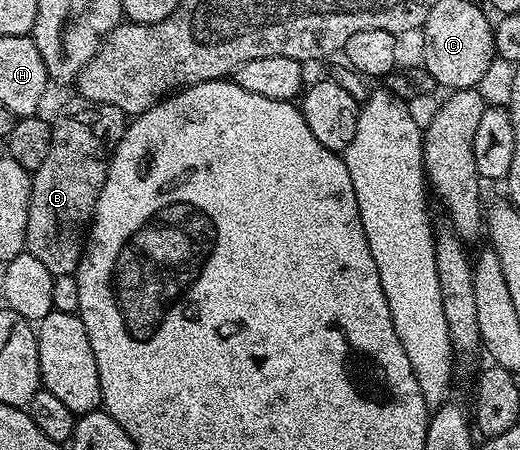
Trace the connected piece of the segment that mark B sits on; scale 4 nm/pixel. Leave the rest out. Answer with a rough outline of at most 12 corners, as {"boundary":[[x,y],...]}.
{"boundary":[[72,96],[31,174],[25,250],[83,259],[107,164],[129,125]]}

